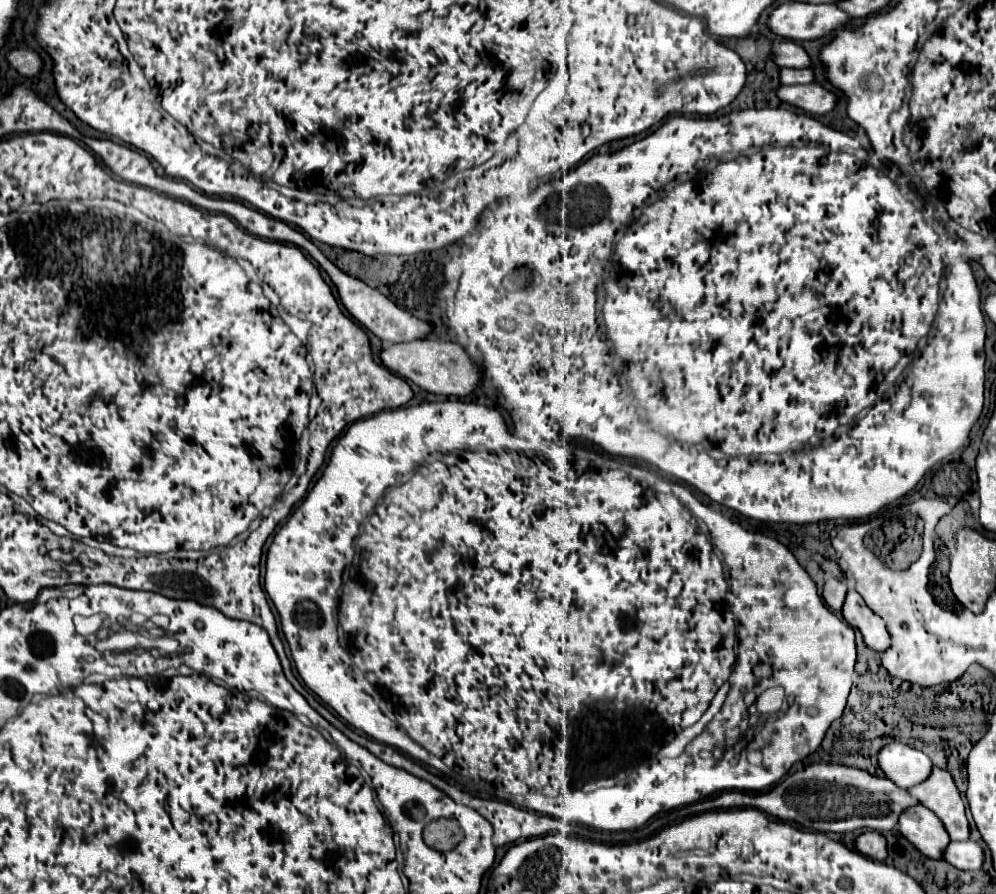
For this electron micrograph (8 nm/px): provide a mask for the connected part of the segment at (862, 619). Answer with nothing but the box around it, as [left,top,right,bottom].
[842,590,890,652]

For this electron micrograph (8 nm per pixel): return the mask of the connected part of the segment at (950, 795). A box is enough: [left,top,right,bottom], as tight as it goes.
[910,766,970,840]

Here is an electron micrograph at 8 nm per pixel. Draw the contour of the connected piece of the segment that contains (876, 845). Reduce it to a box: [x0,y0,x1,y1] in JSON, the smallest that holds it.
[854,830,888,862]

